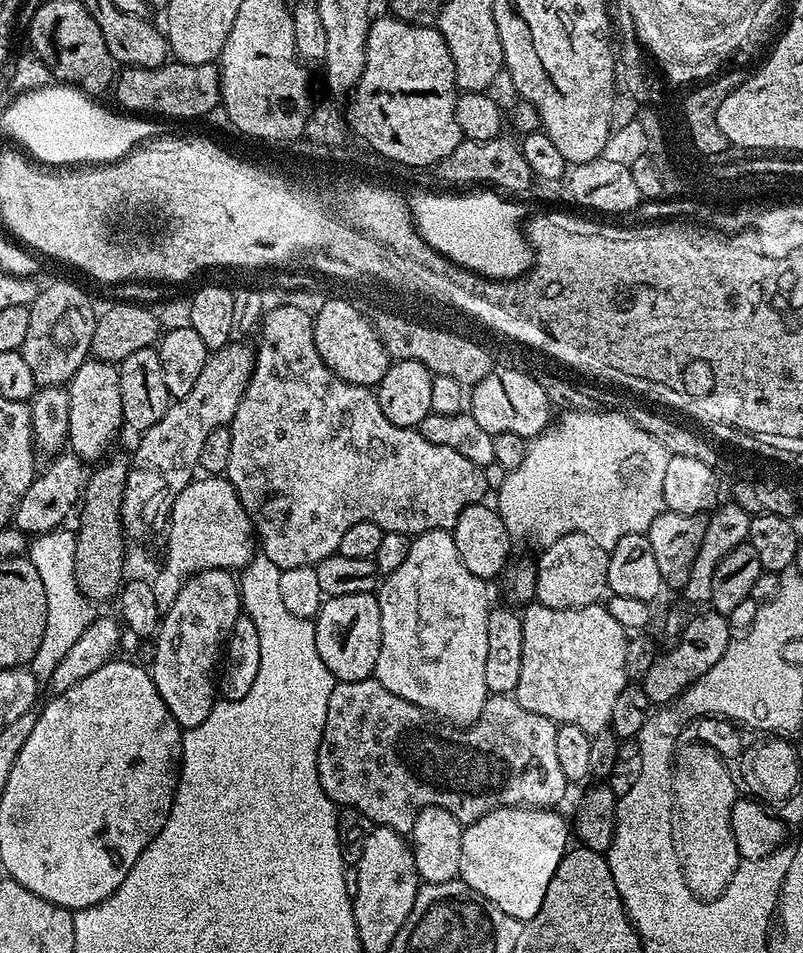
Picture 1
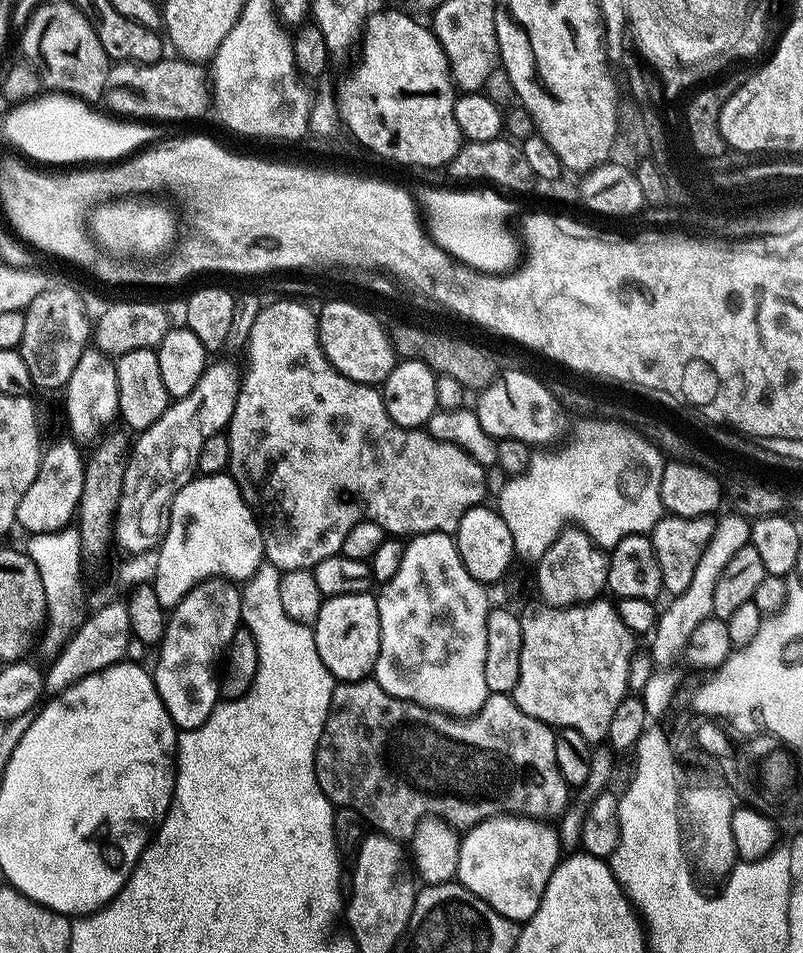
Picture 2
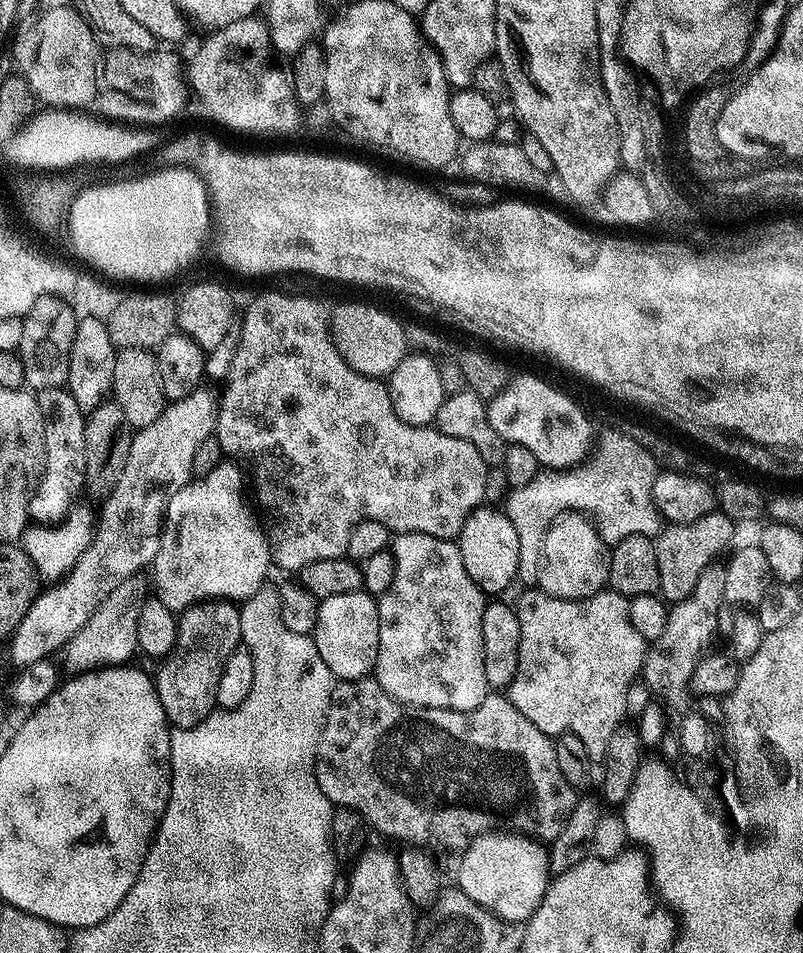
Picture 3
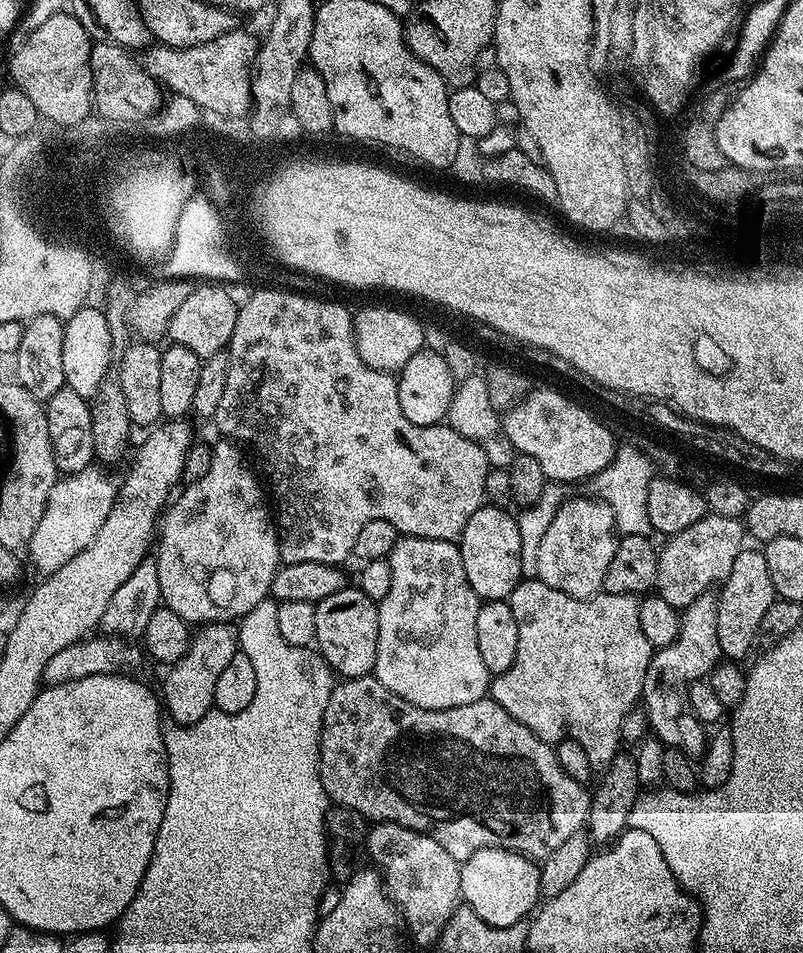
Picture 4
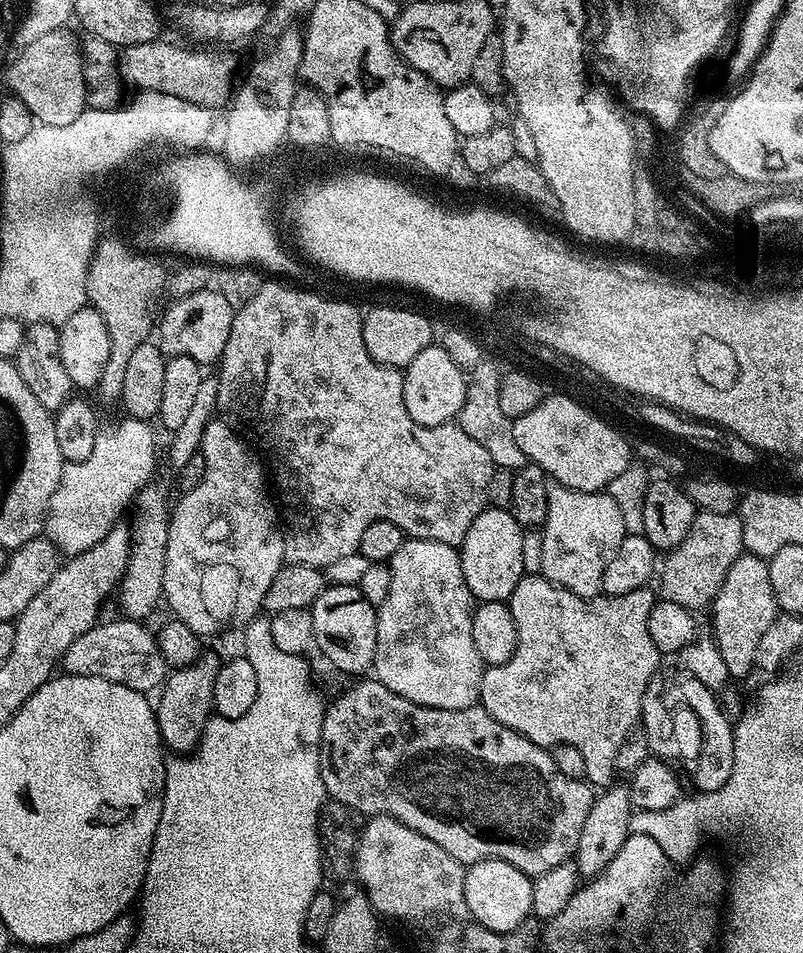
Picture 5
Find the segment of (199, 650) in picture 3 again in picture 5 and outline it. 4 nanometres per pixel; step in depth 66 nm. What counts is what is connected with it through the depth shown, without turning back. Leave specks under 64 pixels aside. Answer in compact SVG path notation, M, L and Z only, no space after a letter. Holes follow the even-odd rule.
M204 654L190 666L169 671L158 692L160 701L157 699L154 704L160 738L165 749L176 754L188 754L199 744L206 722L214 712L212 706L214 678L218 674L221 663L221 657Z

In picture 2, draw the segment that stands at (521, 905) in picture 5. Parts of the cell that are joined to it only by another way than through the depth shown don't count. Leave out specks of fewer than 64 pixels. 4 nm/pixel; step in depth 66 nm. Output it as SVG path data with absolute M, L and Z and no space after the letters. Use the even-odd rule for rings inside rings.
M491 816L481 824L463 833L458 850L456 880L470 890L482 902L486 902L507 920L523 922L529 920L542 902L542 894L548 885L550 874L562 859L559 831L551 823L542 820L527 820L525 816Z

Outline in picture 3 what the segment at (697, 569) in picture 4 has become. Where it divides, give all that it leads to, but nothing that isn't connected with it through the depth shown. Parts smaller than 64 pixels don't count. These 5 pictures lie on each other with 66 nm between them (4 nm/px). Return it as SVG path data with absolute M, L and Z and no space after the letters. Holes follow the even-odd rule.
M719 510L710 511L702 518L694 518L694 522L668 524L654 540L658 554L659 595L668 602L686 598L690 590L698 586L698 578L702 578L702 574L717 563L716 559L733 547L732 535L736 528L734 521Z

